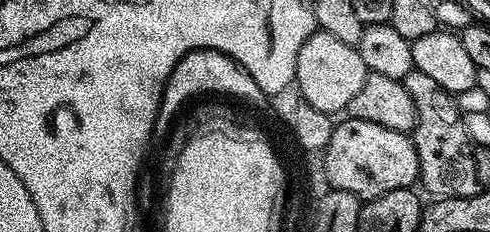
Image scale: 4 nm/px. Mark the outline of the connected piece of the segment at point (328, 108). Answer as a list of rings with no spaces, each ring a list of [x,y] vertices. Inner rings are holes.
[[[318,29],[308,37],[308,41],[304,41],[300,49],[294,78],[303,100],[308,105],[314,106],[318,111],[342,113],[345,112],[348,101],[356,97],[360,85],[364,85],[367,74],[357,47],[344,45],[344,41],[332,37],[332,33]]]

